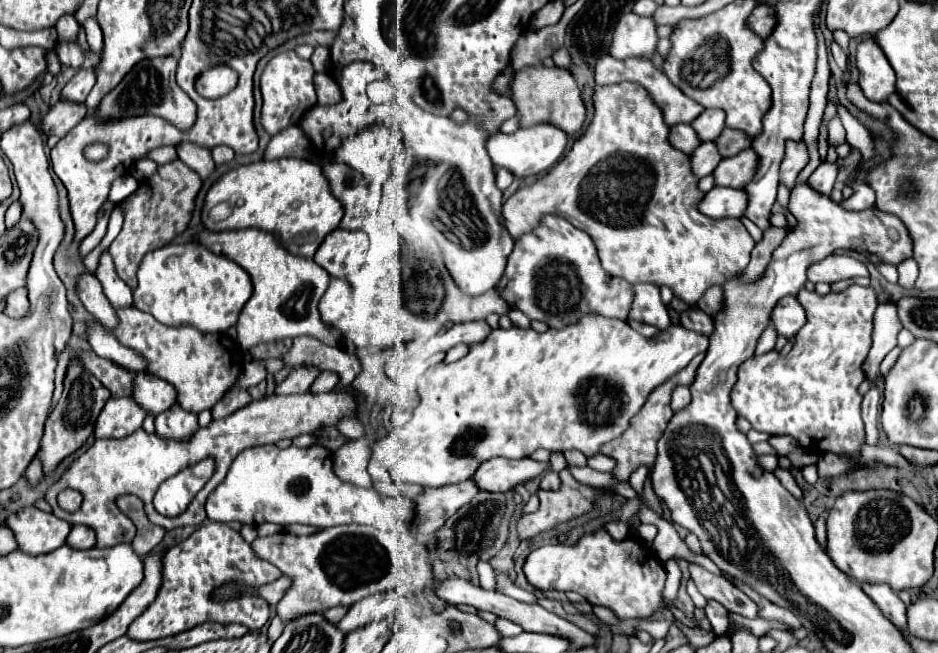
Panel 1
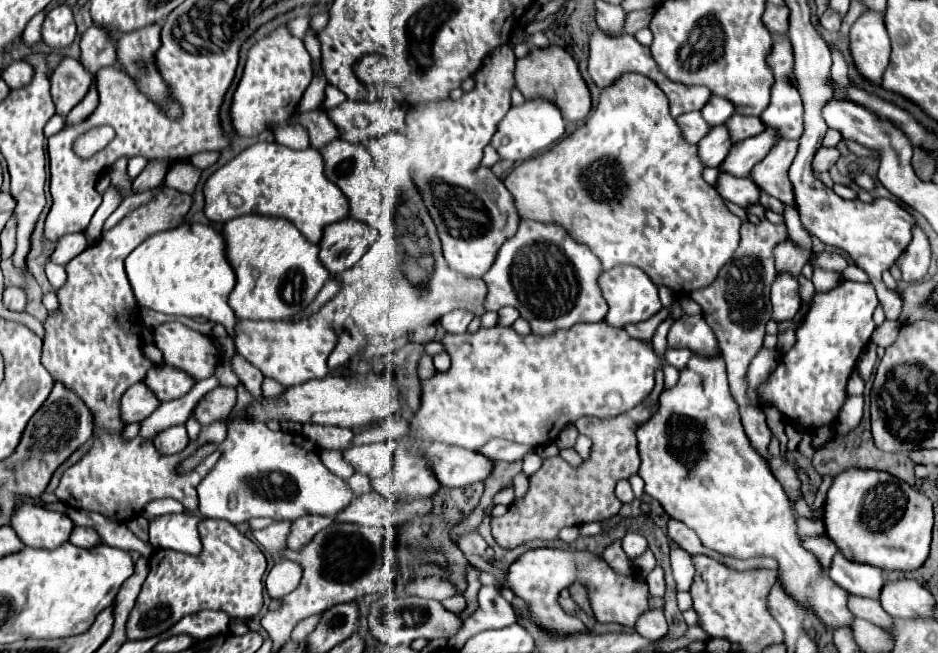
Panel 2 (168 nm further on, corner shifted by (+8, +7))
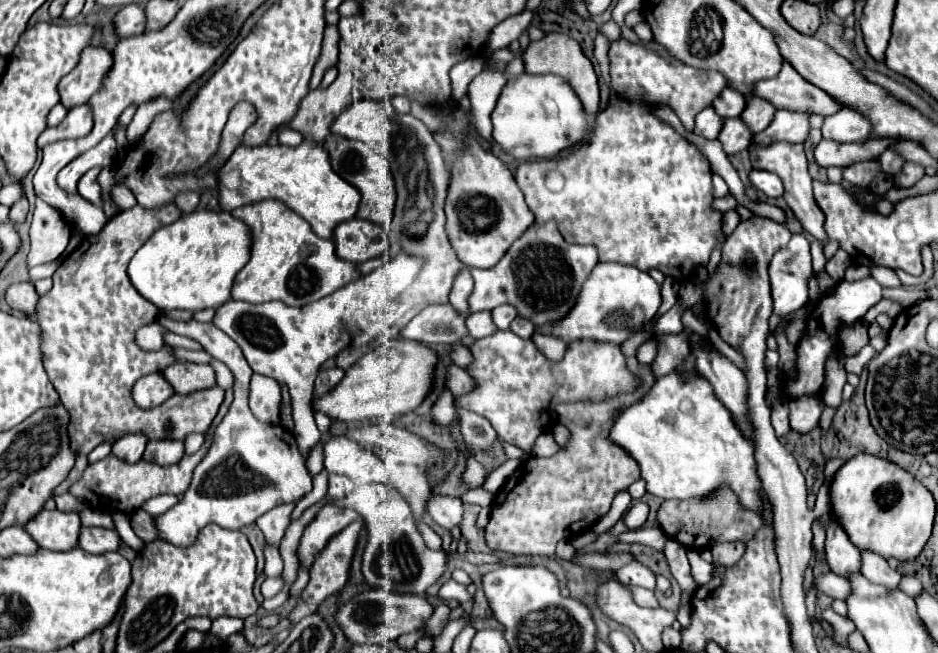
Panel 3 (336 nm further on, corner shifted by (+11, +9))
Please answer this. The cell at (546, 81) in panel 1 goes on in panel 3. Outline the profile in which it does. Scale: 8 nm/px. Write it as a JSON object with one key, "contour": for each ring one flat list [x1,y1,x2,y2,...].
{"contour":[[551,32,545,38,541,38,539,42,531,42,521,58,523,58,527,74,535,74,535,76,537,74,557,74,557,76,565,78,565,82,579,96,581,106,587,114,595,114,599,110,599,86,597,86,595,70,593,70,591,62,585,58,585,54,581,52,581,46,573,38]]}

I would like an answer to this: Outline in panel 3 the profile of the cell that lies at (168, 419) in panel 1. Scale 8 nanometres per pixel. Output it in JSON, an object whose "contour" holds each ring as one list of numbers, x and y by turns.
{"contour":[[151,440,145,448,143,458,153,460,161,466,169,466,173,462,179,462,185,452,185,446,181,440]]}

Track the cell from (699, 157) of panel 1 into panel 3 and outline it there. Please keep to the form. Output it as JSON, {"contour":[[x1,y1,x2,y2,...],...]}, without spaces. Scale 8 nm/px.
{"contour":[[729,118,723,120,723,128,717,140,721,142,725,154,737,154,749,146,751,136,751,130,741,122,741,118]]}

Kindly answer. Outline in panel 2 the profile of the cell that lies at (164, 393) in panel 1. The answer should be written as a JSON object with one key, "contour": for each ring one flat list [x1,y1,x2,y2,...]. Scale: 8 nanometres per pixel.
{"contour":[[166,364,154,366,148,372,144,382,152,388,152,392,162,402,176,400,176,398,184,396,196,384,196,380,192,376,188,376,186,372,182,372,180,368,172,368,172,366,166,366]]}

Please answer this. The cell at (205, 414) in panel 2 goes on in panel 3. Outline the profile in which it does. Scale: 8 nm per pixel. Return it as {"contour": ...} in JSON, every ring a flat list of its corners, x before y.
{"contour":[[169,202,165,206,157,208,141,208,139,204,117,212,109,222,103,226,103,230,95,236,85,236,81,246,73,250,57,268,53,274,53,288,39,298,37,302,37,314,35,320,41,328,41,354,43,354,43,366,47,370,47,376,55,390,59,392,61,402,71,412,71,424,69,424,69,436,73,442,73,448,77,454,89,454,95,446,99,446,105,440,117,440,123,434,129,432,143,432,153,438,177,438,183,440,191,432,207,432,213,418,219,412,219,406,225,398,225,390,214,386,209,389,193,392,189,395,174,394,161,406,150,410,141,410,131,400,131,388,135,380,149,372,159,372,175,358,171,356,171,348,161,348,157,352,141,350,135,344,135,332,151,324,157,318,157,308,151,302,145,302,137,290,133,290,133,284,127,278,127,264,131,256,137,252,137,248,143,246,143,242,161,226,171,224,181,218,181,210]]}

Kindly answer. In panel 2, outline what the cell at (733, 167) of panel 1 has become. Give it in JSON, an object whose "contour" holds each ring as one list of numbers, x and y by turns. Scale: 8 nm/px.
{"contour":[[766,128,762,134,734,144,722,164,724,170,734,176,750,176,752,166,758,164,772,150,772,144,776,144,778,140,780,138,776,136,776,132,772,132,772,128]]}

